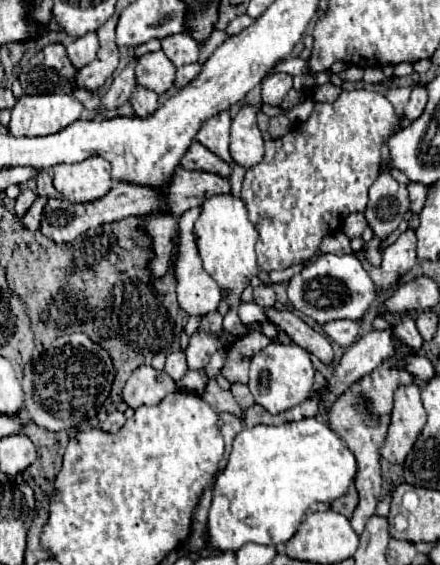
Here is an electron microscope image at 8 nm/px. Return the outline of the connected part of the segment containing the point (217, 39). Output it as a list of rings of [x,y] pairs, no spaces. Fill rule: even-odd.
[[[215,29],[215,33],[201,45],[201,53],[199,53],[199,63],[203,63],[219,45],[223,44],[229,36],[225,31],[220,31]]]

